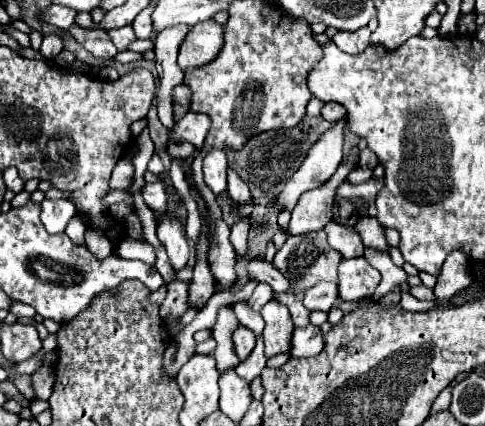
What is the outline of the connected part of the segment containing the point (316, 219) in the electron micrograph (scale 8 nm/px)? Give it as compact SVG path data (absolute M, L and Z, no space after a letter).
M352 147L346 161L342 161L336 173L328 179L328 185L300 195L300 201L296 203L296 209L292 209L292 219L288 223L290 235L300 235L306 231L320 231L332 219L332 203L334 203L336 187L356 167L358 157L360 157L360 149Z

